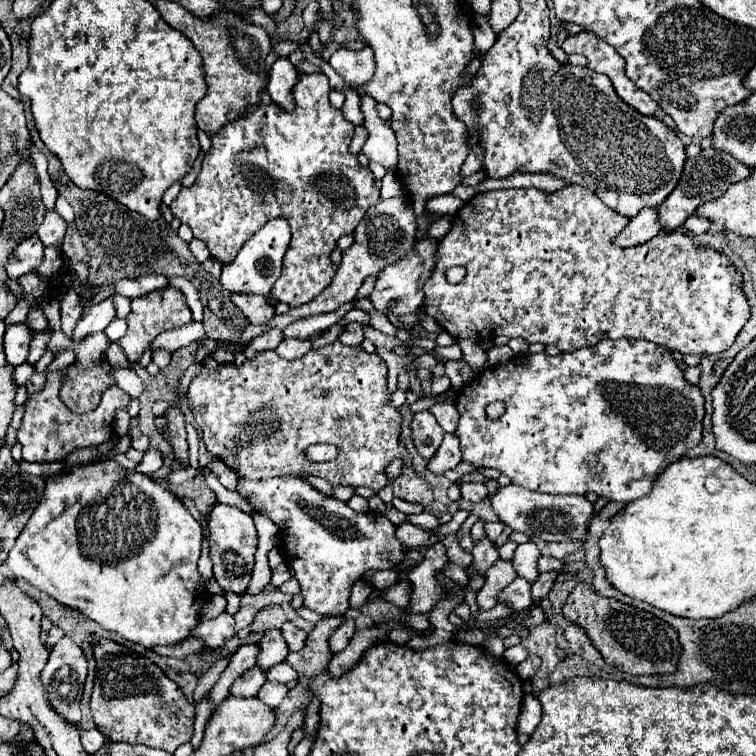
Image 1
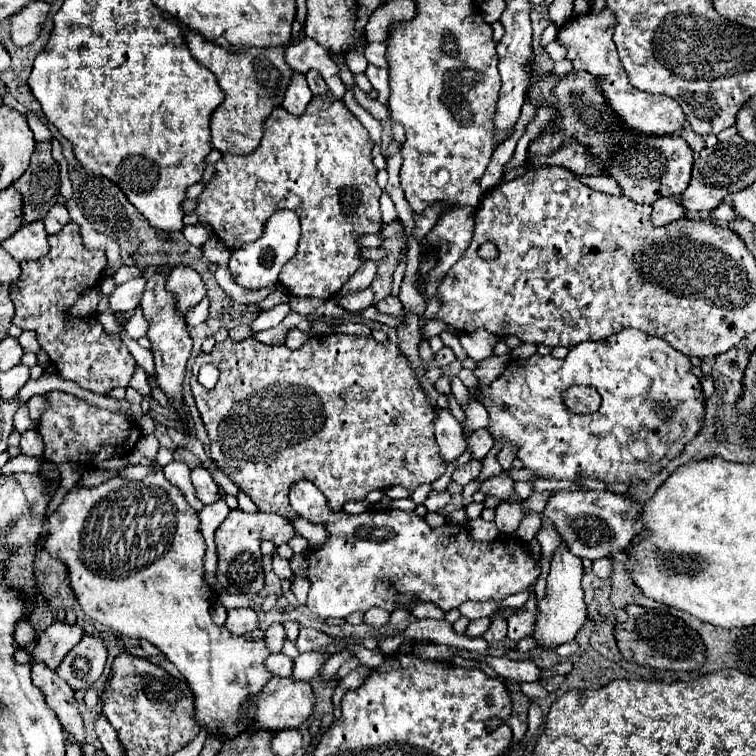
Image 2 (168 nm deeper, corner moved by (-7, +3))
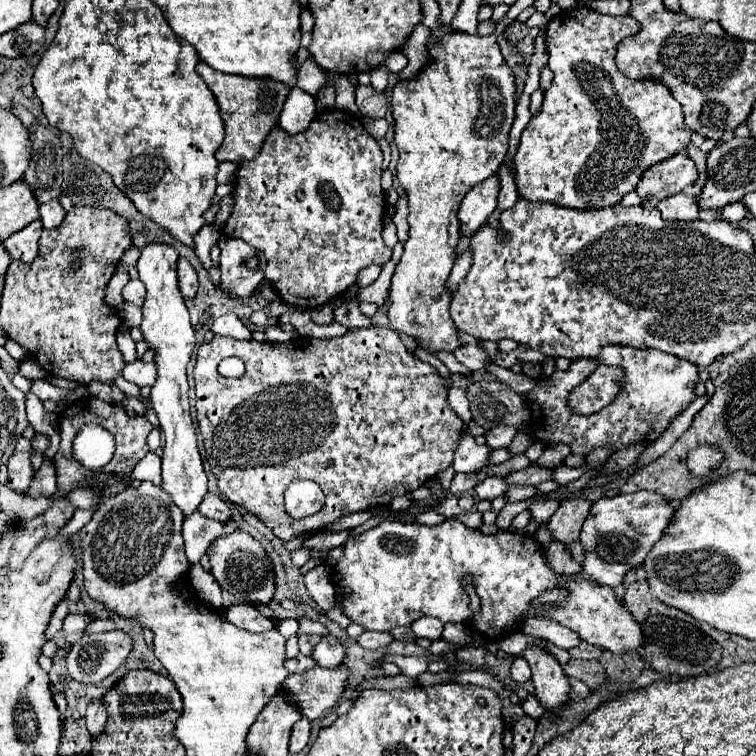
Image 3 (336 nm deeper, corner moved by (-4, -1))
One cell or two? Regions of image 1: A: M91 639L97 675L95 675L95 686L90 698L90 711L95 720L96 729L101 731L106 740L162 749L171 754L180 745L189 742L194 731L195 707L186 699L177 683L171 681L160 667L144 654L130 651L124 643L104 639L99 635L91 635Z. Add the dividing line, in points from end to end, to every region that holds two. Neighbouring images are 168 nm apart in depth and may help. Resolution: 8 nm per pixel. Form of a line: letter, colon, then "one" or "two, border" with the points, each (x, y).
A: one

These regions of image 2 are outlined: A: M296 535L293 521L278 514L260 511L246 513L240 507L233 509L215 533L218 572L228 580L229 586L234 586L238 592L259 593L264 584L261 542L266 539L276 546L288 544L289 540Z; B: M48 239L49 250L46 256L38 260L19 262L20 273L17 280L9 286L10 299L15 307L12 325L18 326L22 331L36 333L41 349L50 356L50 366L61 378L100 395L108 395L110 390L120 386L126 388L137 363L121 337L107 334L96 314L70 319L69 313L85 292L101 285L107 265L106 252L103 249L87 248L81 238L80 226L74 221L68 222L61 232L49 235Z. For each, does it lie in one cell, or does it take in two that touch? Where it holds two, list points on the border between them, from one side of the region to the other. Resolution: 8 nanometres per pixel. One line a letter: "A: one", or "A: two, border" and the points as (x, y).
A: one
B: one

